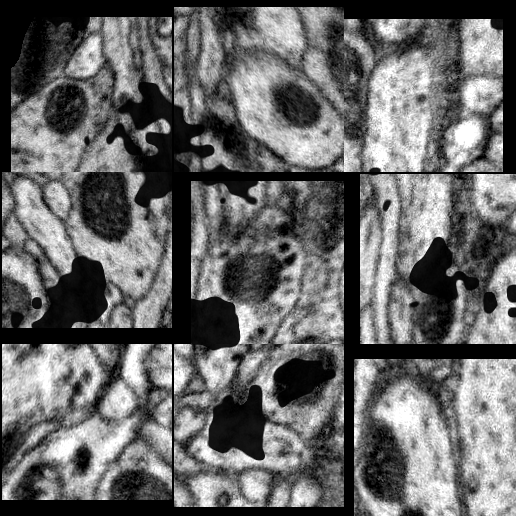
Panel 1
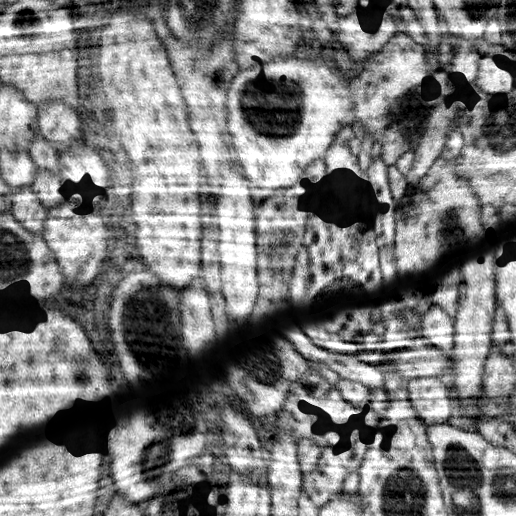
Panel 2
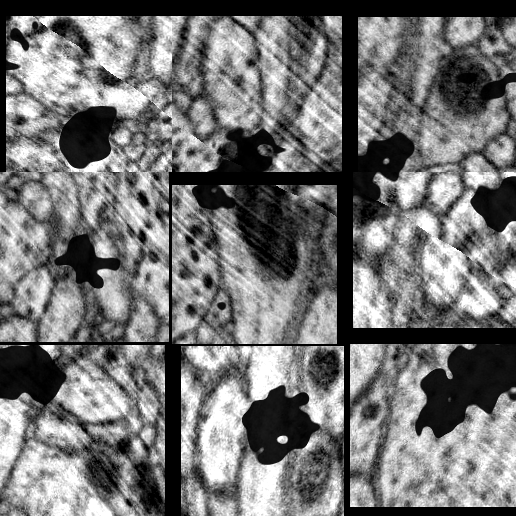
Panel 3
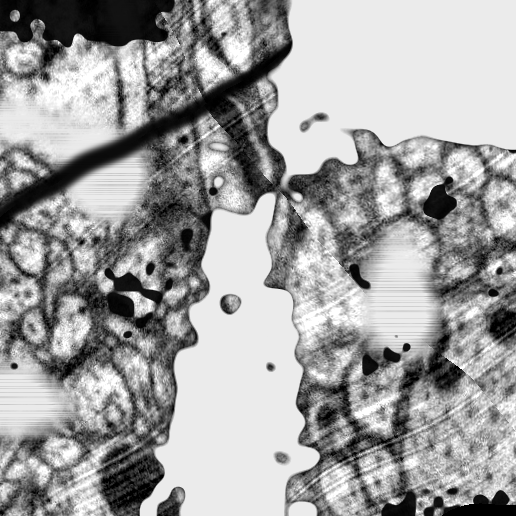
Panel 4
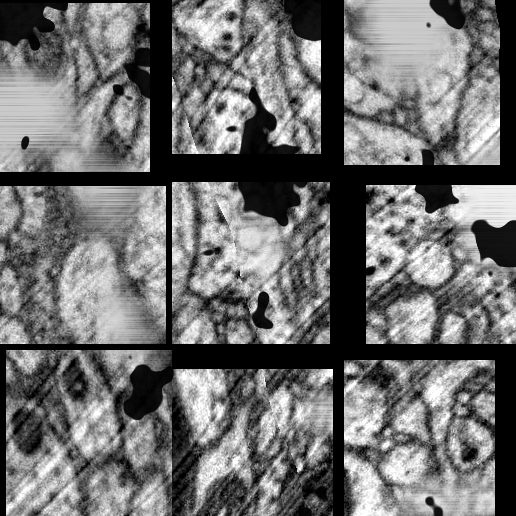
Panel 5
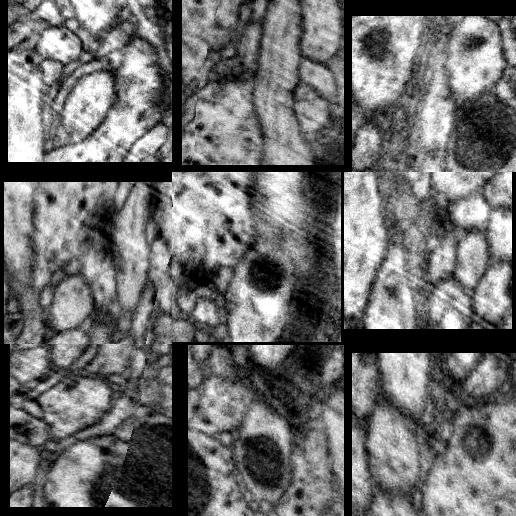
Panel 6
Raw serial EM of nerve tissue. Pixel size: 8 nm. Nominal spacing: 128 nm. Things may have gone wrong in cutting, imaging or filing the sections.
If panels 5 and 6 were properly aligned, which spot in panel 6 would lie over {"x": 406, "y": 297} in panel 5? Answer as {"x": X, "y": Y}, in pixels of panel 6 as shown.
{"x": 77, "y": 342}

